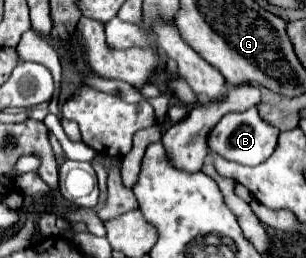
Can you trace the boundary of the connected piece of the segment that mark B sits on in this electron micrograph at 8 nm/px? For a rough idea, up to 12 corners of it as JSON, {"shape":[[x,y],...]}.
{"shape":[[259,110],[225,114],[207,146],[231,162],[273,154],[277,126]]}

